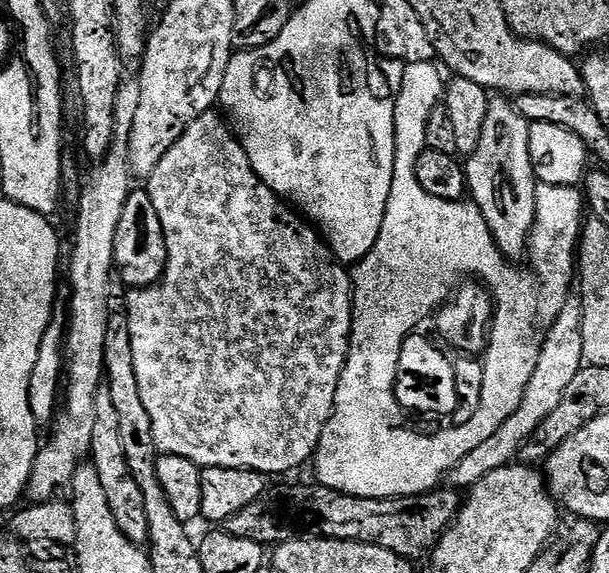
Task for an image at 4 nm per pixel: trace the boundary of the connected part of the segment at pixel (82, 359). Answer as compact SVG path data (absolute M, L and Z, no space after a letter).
M136 80L125 81L124 85L120 87L118 92L118 102L114 104L114 140L112 141L112 150L107 154L104 159L92 170L92 175L87 175L86 181L83 183L80 200L78 203L78 209L80 209L80 215L76 218L76 247L72 250L72 263L68 266L68 278L72 281L72 318L66 324L66 373L62 378L62 405L57 409L54 415L54 421L51 423L50 429L52 429L53 438L43 443L40 450L32 460L32 471L30 472L30 480L26 487L26 498L29 503L35 504L37 502L47 502L55 499L56 494L60 489L67 487L71 483L74 472L79 468L80 465L91 455L92 453L92 441L94 440L94 400L97 395L102 392L102 383L105 381L104 377L104 357L106 356L106 328L108 327L108 315L110 313L110 287L113 285L113 281L108 277L113 277L114 274L114 236L118 232L118 220L122 220L122 208L126 204L129 194L134 189L134 175L130 167L128 167L128 141L130 140L130 124L134 124L134 115L138 109L138 96L140 95L140 84Z

